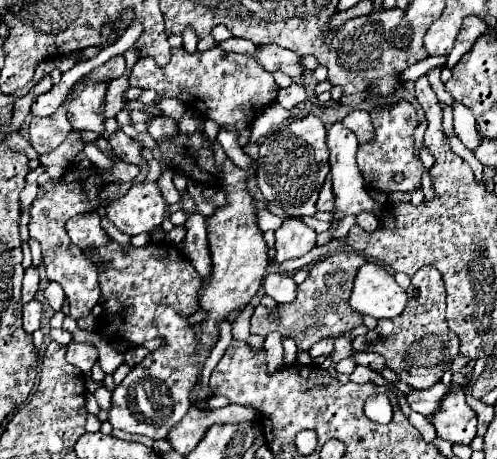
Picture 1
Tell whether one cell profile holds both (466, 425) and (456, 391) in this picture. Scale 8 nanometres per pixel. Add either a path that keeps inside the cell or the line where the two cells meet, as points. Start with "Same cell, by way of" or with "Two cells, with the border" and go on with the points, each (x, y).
Same cell, by way of (459, 410)

